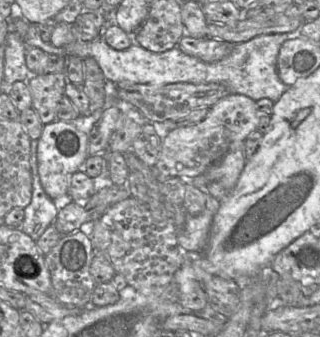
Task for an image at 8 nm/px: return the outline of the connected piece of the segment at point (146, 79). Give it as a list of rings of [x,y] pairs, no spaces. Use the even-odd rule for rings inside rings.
[[[29,24],[23,41],[26,46],[39,48],[48,54],[63,57],[77,56],[81,59],[92,57],[98,63],[106,80],[115,83],[127,81],[136,84],[165,85],[177,82],[215,82],[223,84],[229,94],[242,94],[254,101],[268,98],[275,103],[289,88],[278,75],[277,58],[279,50],[286,40],[300,38],[301,36],[301,26],[292,32],[258,35],[248,41],[235,44],[229,55],[212,63],[187,55],[178,47],[156,53],[146,50],[139,44],[132,43],[125,50],[115,50],[106,43],[102,36],[91,41],[75,40],[69,45],[56,47],[50,42],[46,43],[42,40],[37,24]]]

